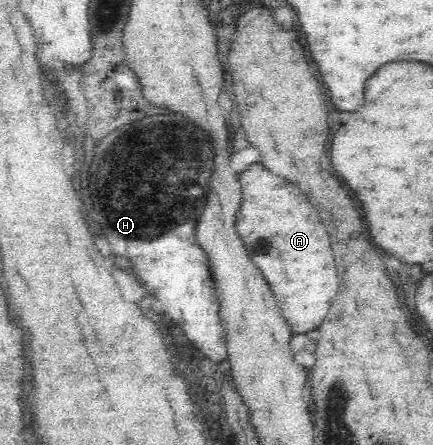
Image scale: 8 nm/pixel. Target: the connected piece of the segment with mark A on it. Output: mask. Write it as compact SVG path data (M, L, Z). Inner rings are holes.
M257 165L239 175L241 209L238 209L235 216L235 230L245 243L255 267L263 273L292 334L303 335L323 323L325 315L331 309L331 299L339 289L329 239L307 197L284 178L279 179L279 176L271 175L263 165ZM257 197L261 201L265 199L267 203L271 199L275 203L285 201L285 205L243 205L245 201L253 203Z

